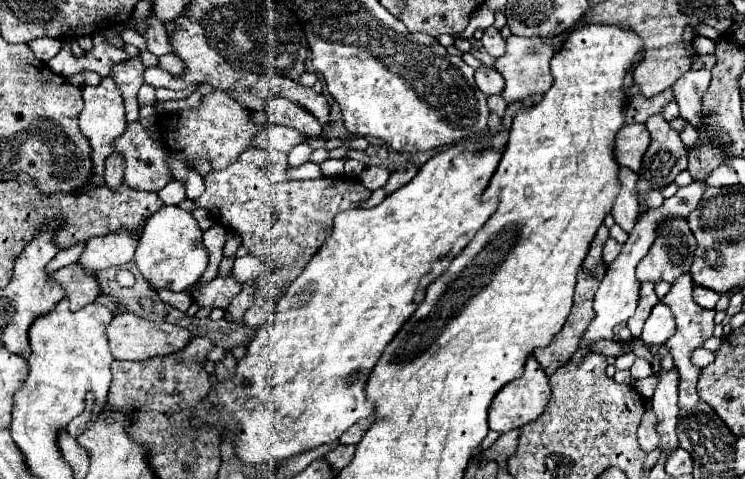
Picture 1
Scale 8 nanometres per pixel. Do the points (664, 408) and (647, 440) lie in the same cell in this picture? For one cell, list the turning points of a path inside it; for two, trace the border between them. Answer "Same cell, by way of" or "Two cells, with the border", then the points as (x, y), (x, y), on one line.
Two cells, with the border (650, 406), (653, 408), (653, 411), (655, 412), (658, 421), (657, 431), (660, 435), (660, 445), (658, 446), (658, 448)

